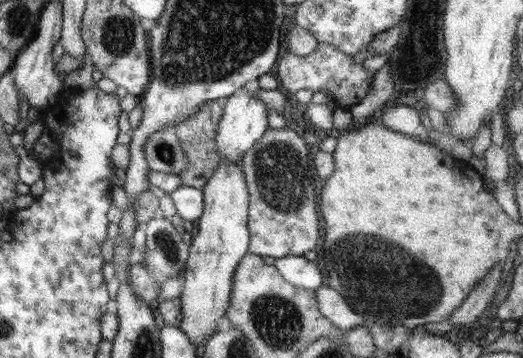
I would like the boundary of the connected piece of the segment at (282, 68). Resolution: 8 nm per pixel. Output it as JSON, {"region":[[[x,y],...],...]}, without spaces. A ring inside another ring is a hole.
{"region":[[[318,42],[316,51],[307,57],[288,53],[275,66],[278,85],[287,94],[292,95],[299,89],[325,91],[332,95],[338,107],[349,111],[370,91],[374,75],[373,70],[368,70],[368,67],[370,68],[368,62],[356,63],[350,55],[338,52],[333,45],[324,42]]]}

